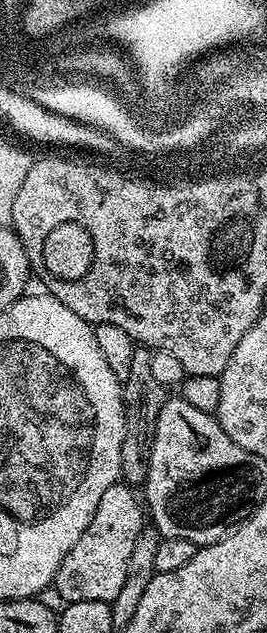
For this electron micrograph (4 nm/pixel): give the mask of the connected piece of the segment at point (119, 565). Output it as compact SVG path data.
M125 481L114 482L112 488L100 496L100 504L88 528L84 528L84 536L80 536L80 540L72 544L68 556L60 560L52 586L59 590L65 603L80 600L112 603L120 588L124 588L124 576L128 576L128 560L132 548L136 548L136 536L140 536L144 528L144 506L134 490L135 487Z

